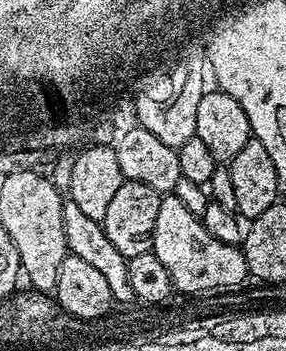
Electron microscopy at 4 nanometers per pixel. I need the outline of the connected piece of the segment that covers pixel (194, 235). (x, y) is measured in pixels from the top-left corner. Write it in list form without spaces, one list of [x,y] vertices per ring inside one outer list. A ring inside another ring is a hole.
[[[164,195],[160,198],[150,252],[158,255],[166,271],[170,271],[172,287],[177,294],[232,289],[250,277],[243,248],[240,245],[222,243],[222,239],[214,239],[214,235],[206,231],[203,220],[186,211],[182,199],[174,195]]]

